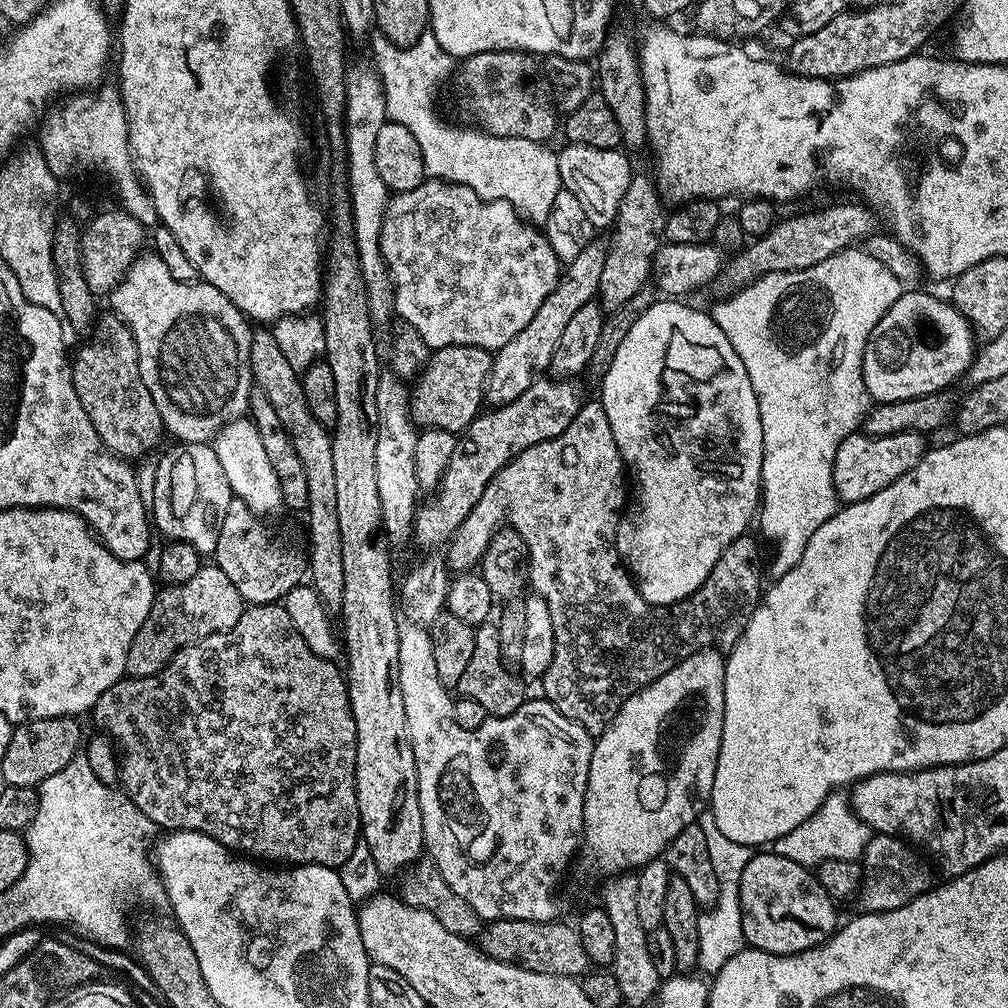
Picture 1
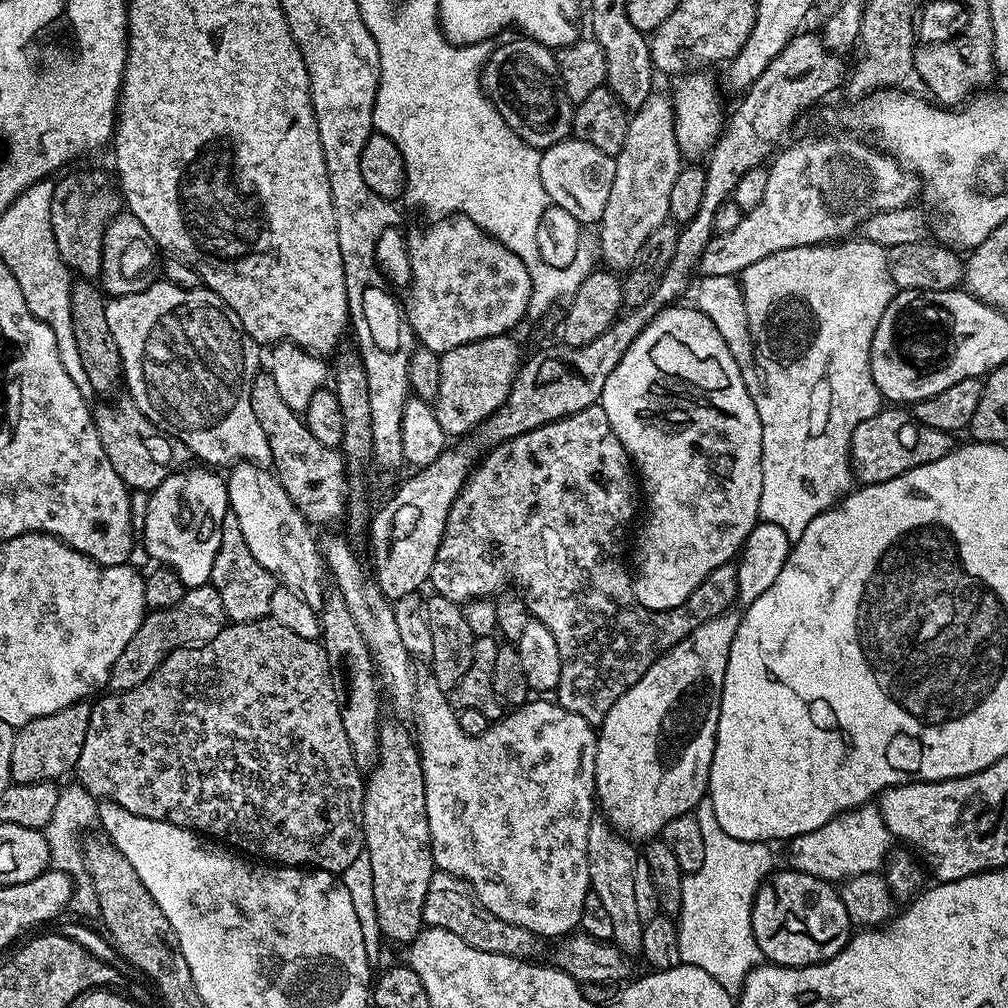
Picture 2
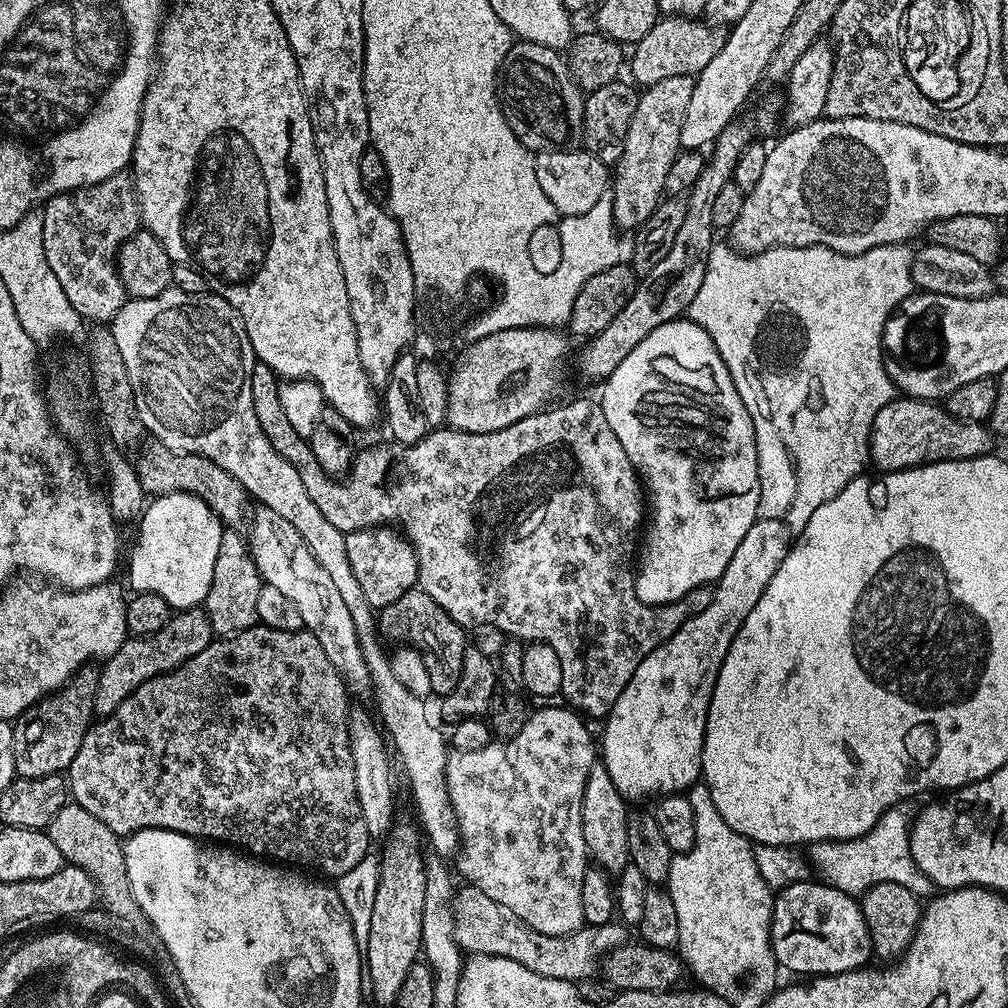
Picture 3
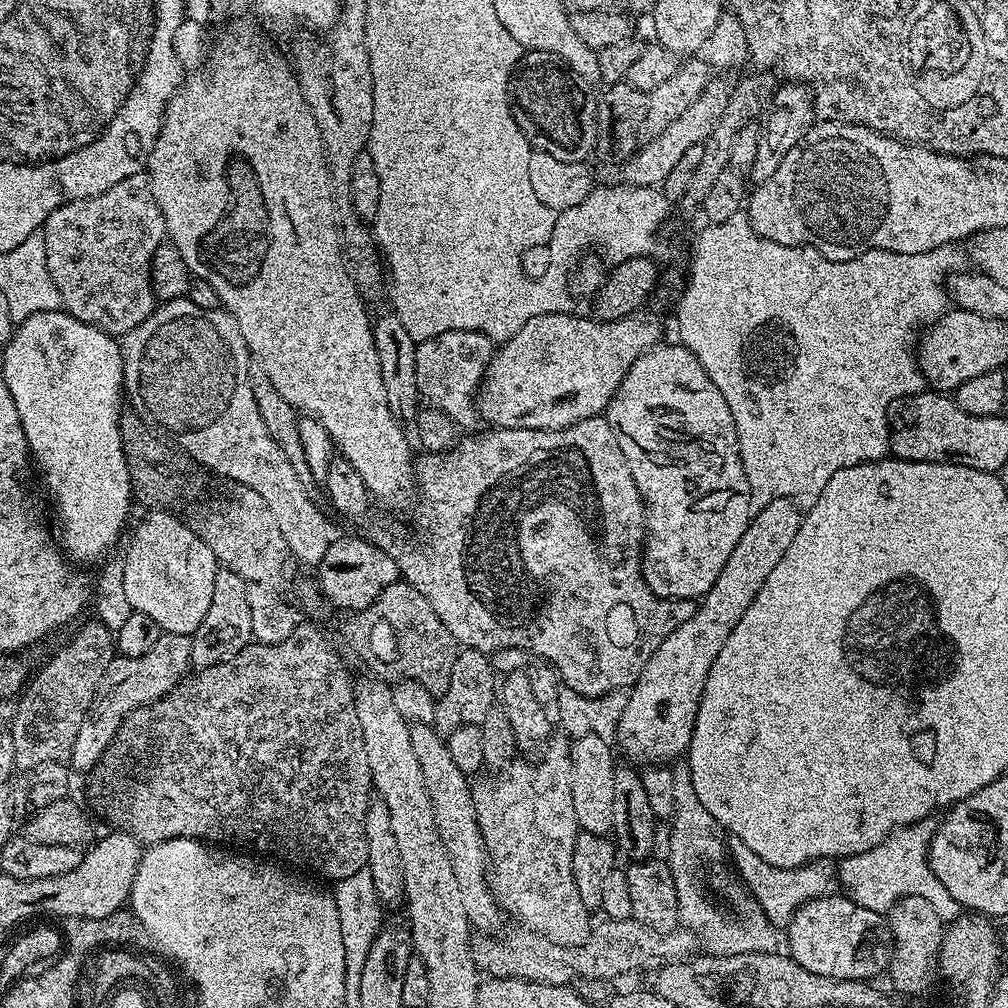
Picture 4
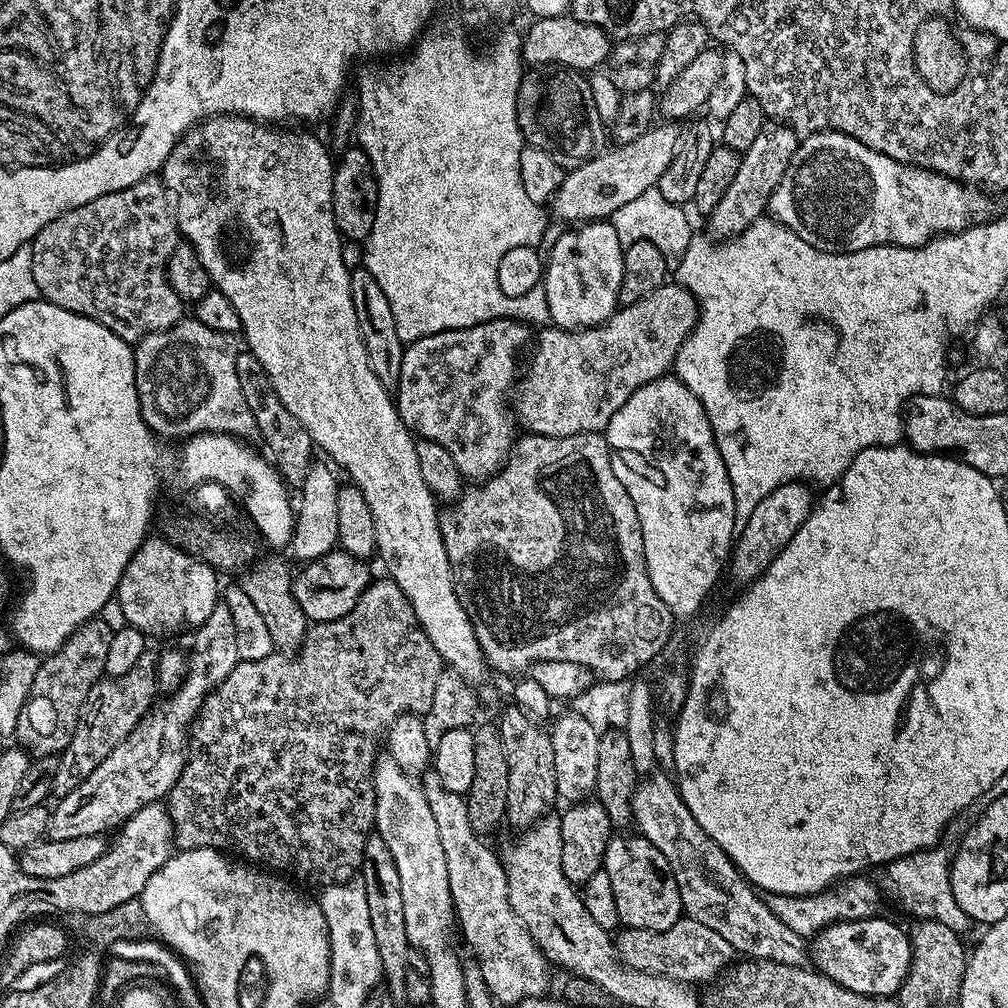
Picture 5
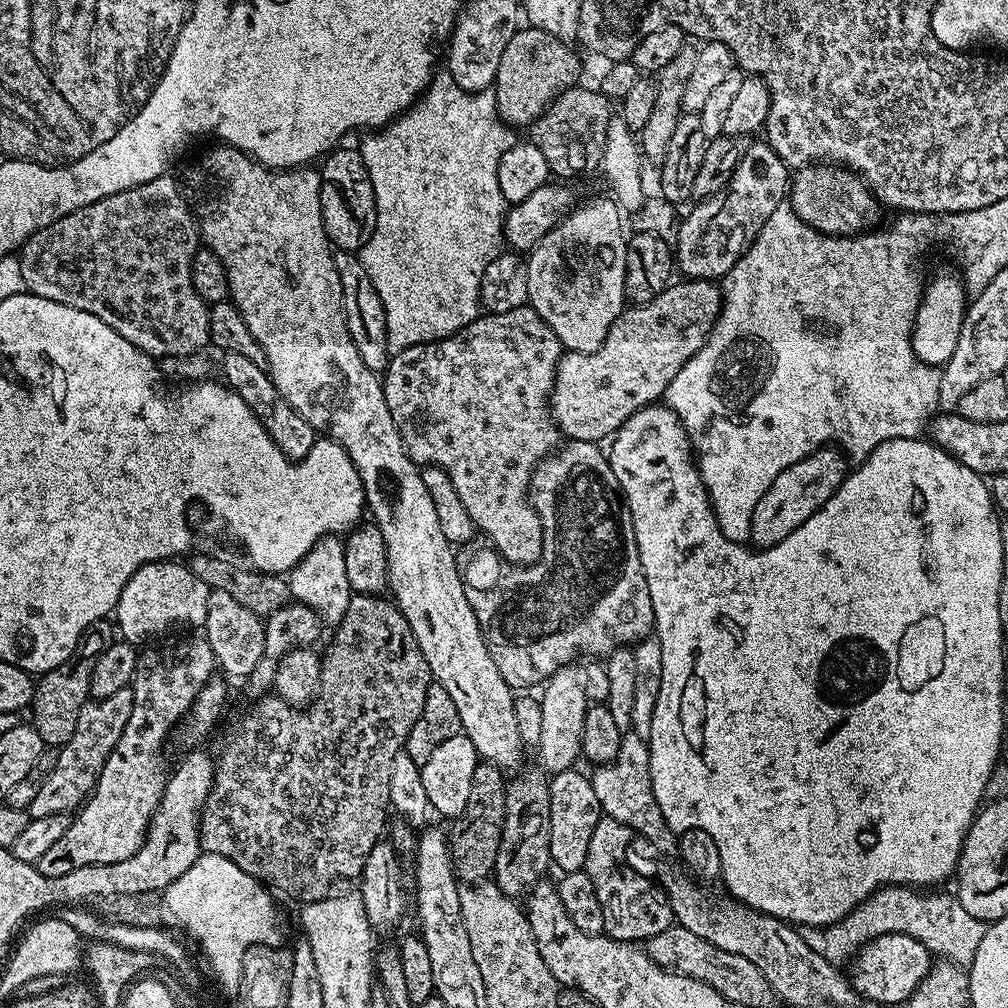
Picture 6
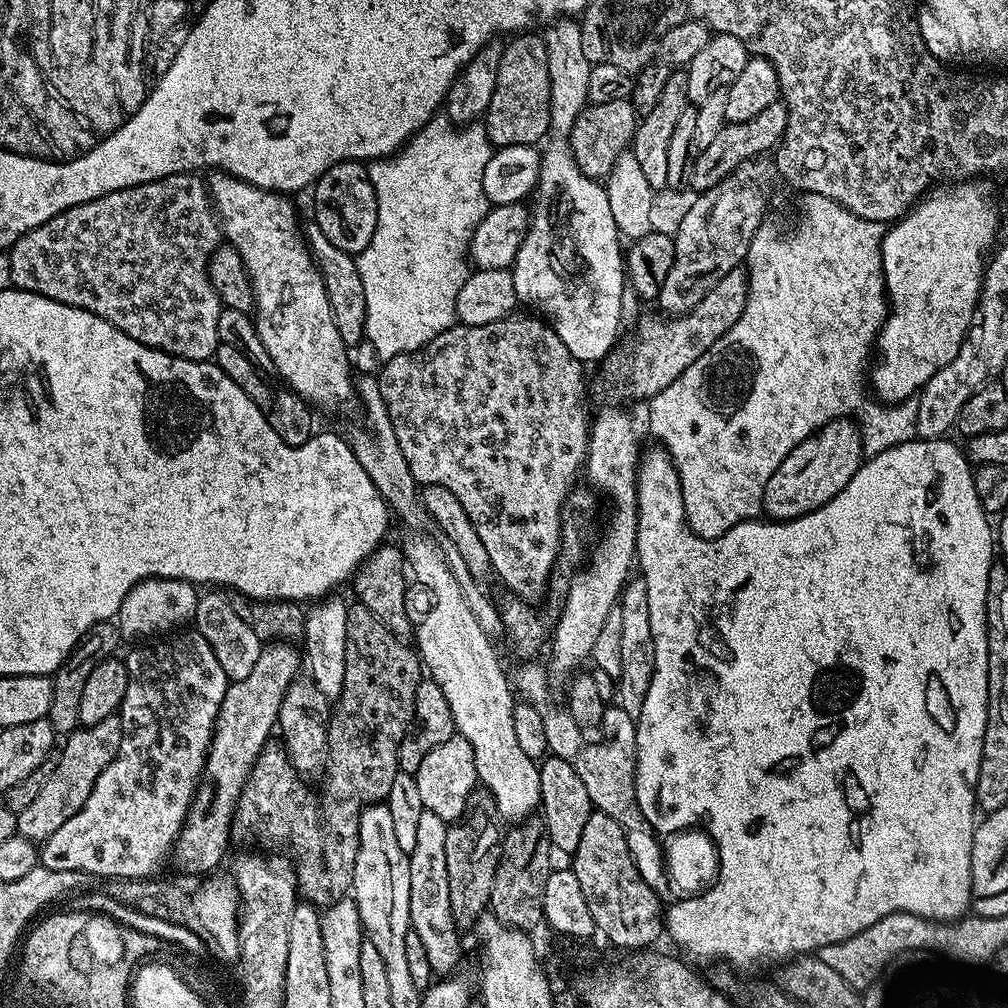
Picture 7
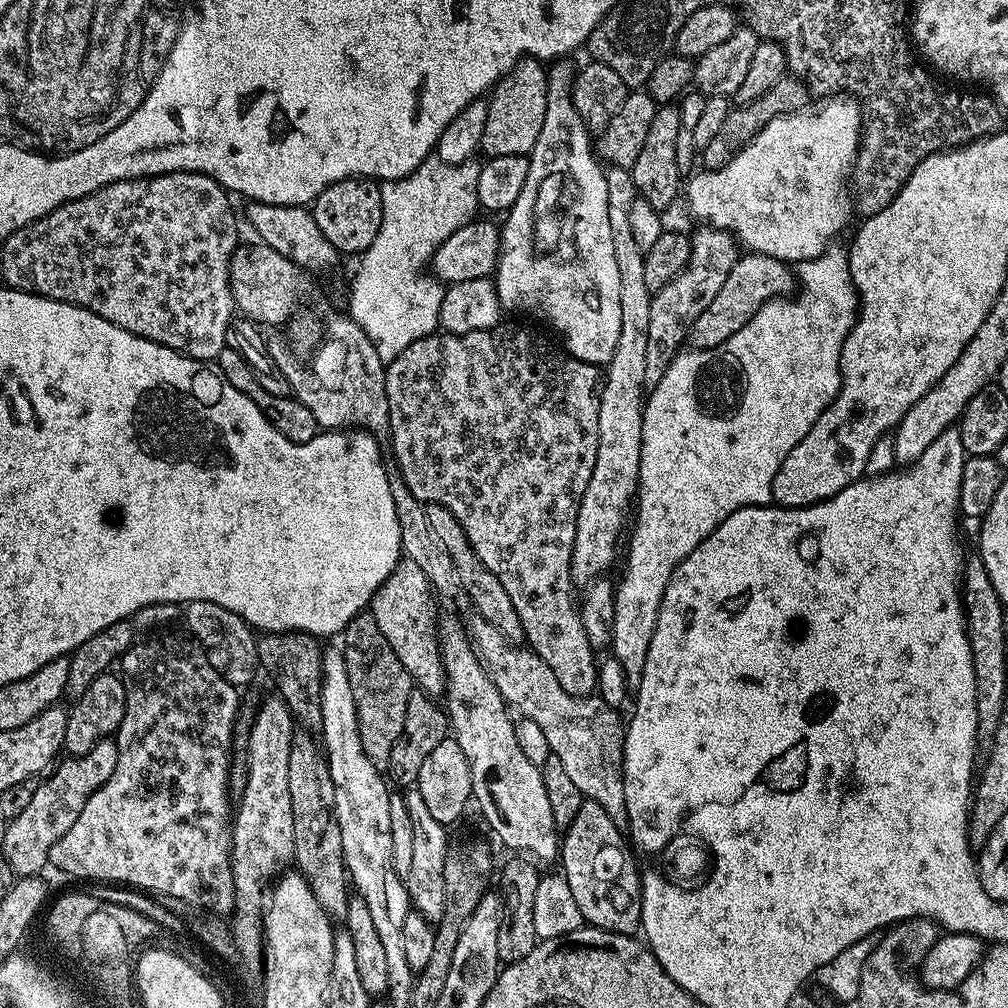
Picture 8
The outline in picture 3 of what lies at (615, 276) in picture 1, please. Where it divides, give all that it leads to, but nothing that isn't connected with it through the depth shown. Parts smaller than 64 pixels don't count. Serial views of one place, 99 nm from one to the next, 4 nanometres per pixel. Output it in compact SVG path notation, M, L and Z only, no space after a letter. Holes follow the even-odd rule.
M690 76L662 78L662 82L647 85L640 92L638 110L634 110L634 118L626 134L624 153L614 166L614 175L610 180L613 218L621 229L639 228L646 218L650 218L650 214L654 214L665 195L666 174L670 174L670 166L681 151L680 131L695 85L695 79Z

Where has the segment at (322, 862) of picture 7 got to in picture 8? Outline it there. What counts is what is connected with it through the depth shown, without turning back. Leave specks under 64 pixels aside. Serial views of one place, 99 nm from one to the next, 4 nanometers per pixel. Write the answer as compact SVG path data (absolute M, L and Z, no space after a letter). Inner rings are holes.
M361 611L344 628L342 651L346 662L346 674L350 674L350 686L354 690L354 706L358 710L358 734L362 738L362 750L370 762L387 765L390 750L400 741L406 722L406 702L414 685L406 666L398 662L398 654L390 650L390 642L378 630L371 611Z

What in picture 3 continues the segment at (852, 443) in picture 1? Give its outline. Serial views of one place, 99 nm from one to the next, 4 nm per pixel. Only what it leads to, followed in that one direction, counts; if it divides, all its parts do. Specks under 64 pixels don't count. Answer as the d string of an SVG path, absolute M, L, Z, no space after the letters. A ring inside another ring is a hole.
M894 398L872 423L868 439L868 455L881 473L905 472L907 468L920 468L924 464L937 464L943 460L965 460L987 456L993 451L994 437L984 424L962 422L948 412L947 407L931 400Z

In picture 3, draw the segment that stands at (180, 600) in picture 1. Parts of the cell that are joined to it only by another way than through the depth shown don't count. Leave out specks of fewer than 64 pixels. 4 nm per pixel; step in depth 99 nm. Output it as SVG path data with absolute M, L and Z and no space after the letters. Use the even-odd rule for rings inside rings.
M190 608L180 610L173 615L162 630L153 636L141 636L139 638L129 638L119 650L108 660L103 661L98 678L98 690L94 698L96 716L103 718L109 716L142 682L153 680L155 676L162 676L165 672L174 671L179 664L184 664L194 654L206 650L206 646L211 644L214 633L208 621L207 611L200 608Z

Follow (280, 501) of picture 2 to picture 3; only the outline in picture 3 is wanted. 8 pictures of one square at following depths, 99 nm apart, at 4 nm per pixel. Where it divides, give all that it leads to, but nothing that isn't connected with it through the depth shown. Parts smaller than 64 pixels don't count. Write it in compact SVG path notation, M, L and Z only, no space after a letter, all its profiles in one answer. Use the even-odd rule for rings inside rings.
M263 506L255 510L256 513L251 513L250 551L260 571L261 581L275 586L280 593L286 594L286 598L290 598L290 602L294 602L294 606L298 606L304 628L314 634L326 658L330 658L332 665L340 670L345 685L351 691L352 688L356 692L369 691L372 688L372 675L360 649L360 639L354 630L354 618L350 618L350 610L346 610L346 602L342 602L342 594L338 594L330 574L322 570L322 562L310 554L306 542L302 542L302 534L298 534L298 530L294 530L294 526L290 526L282 514L274 514L274 510Z

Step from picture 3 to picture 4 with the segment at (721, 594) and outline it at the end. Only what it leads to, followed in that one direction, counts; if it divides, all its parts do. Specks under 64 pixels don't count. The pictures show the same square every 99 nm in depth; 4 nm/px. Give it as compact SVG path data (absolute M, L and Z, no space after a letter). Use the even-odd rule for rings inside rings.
M774 498L765 508L759 509L749 519L744 539L736 543L730 558L726 558L722 574L718 574L714 586L710 586L710 590L702 597L702 603L697 607L696 613L686 618L686 622L682 622L682 626L678 626L678 630L674 630L674 634L667 636L662 646L654 650L650 662L646 662L642 674L636 679L634 687L628 694L621 720L616 723L615 739L620 742L621 750L630 759L637 760L632 762L640 766L656 766L661 762L679 760L687 753L694 734L694 722L698 718L698 706L704 693L704 683L710 674L710 666L714 666L714 658L722 654L722 646L726 646L726 638L730 638L734 626L742 622L742 614L750 610L750 602L758 598L758 590L762 590L766 578L770 578L770 574L774 571L774 566L782 562L782 554L790 550L794 534L798 534L800 529L801 519L802 509L793 500L786 498Z

